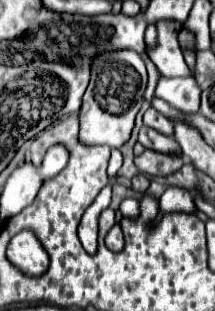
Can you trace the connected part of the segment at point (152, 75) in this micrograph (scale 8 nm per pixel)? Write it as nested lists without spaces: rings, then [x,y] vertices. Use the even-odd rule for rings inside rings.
[[[143,53],[141,57],[143,57],[143,61],[145,61],[145,67],[147,67],[147,73],[149,73],[149,83],[147,83],[147,91],[145,91],[145,99],[147,99],[147,101],[151,101],[153,93],[155,93],[155,87],[157,87],[157,81],[161,79],[161,77],[159,77],[161,73],[159,73],[159,71],[155,69],[155,65],[151,63],[151,59],[149,59],[149,57],[145,55],[145,53]]]

